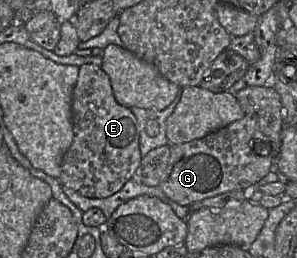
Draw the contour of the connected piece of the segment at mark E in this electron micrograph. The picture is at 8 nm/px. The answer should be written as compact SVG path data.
M95 64L79 67L71 110L74 139L62 160L59 182L87 198L107 198L121 190L141 163L139 124L130 108L116 101L109 76Z

